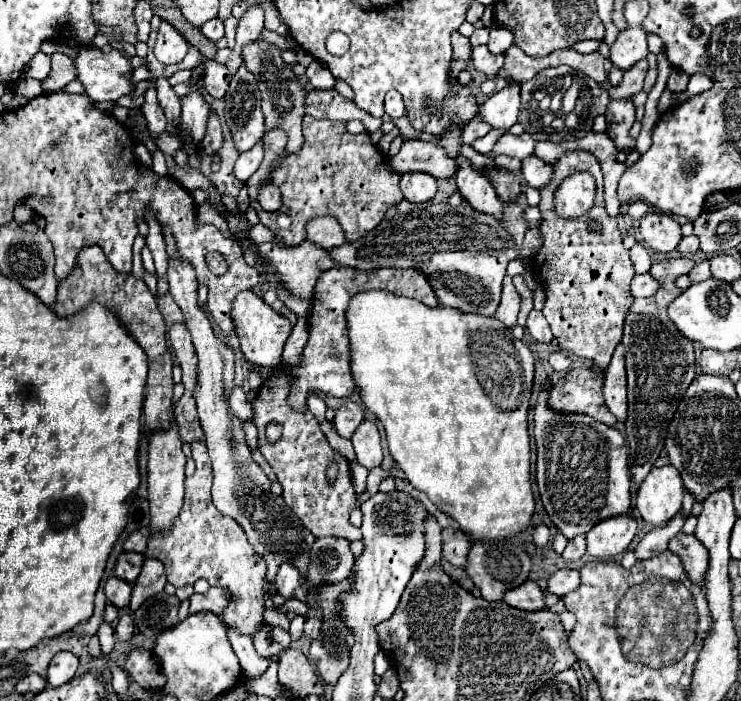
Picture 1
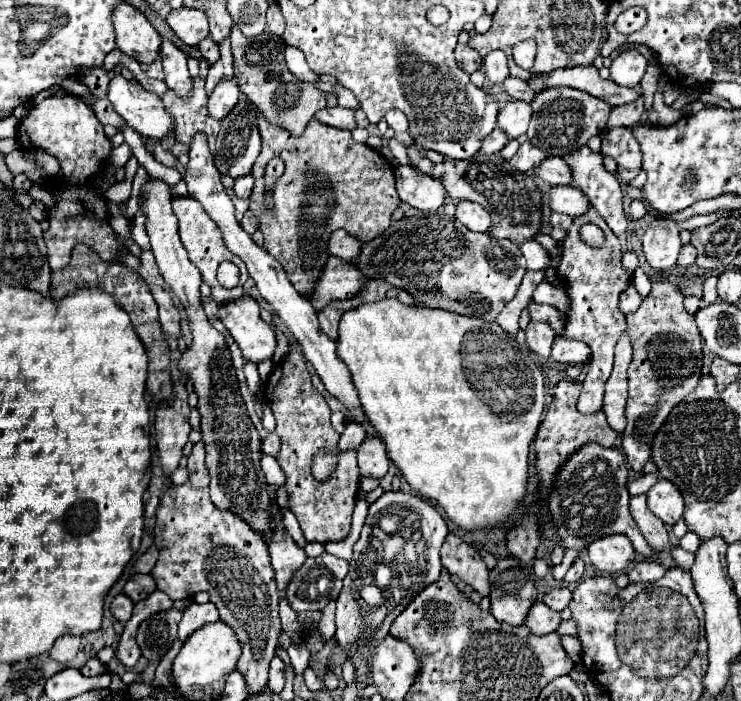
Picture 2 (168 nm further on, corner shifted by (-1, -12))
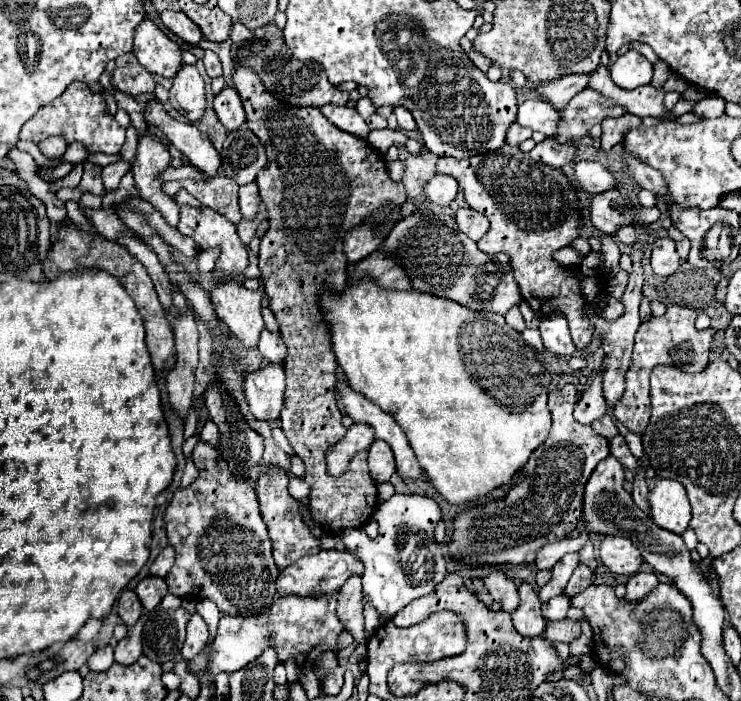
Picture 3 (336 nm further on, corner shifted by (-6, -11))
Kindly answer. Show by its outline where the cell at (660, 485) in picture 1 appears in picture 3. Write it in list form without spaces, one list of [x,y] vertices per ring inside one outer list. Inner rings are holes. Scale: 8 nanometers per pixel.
[[[659,479],[649,493],[653,521],[671,533],[681,535],[691,521],[691,507],[685,487],[679,481]]]

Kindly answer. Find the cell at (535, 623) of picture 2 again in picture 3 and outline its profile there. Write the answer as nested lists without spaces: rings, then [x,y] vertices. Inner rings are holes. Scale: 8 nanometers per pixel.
[[[563,619],[563,621],[553,621],[547,625],[545,639],[551,643],[571,643],[581,635],[581,625],[579,621]]]

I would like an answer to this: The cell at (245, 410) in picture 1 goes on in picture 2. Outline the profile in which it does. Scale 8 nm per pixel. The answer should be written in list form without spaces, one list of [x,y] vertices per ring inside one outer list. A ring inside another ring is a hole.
[[[268,432],[262,442],[260,442],[260,450],[264,454],[270,454],[270,456],[276,456],[278,454],[278,446],[280,446],[280,438],[274,434],[274,432]]]

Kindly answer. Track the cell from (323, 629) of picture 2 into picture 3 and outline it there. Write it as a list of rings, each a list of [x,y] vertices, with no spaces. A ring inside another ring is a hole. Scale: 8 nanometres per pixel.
[[[351,575],[351,579],[347,579],[347,583],[341,587],[335,613],[343,621],[345,629],[355,637],[355,643],[365,645],[367,635],[361,603],[361,575]]]

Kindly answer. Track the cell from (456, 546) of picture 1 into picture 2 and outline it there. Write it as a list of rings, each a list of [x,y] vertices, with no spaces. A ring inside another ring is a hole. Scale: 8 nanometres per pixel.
[[[448,534],[442,544],[442,566],[450,574],[456,574],[460,580],[470,584],[482,596],[490,592],[486,564],[482,562],[480,554],[456,534]]]

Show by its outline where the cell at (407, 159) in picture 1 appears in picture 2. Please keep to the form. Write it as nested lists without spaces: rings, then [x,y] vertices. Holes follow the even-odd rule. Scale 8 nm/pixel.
[[[410,146],[408,158],[410,158],[410,164],[418,172],[438,180],[446,188],[450,198],[472,200],[472,202],[478,202],[480,206],[484,206],[492,216],[490,236],[508,238],[514,244],[520,244],[522,240],[530,240],[538,232],[538,228],[540,228],[540,216],[538,216],[540,192],[538,192],[534,180],[530,178],[530,174],[510,168],[508,162],[504,162],[498,154],[492,154],[492,156],[478,154],[476,158],[470,158],[470,160],[460,160],[460,162],[444,160],[442,164],[434,164],[426,156],[422,156],[416,146]]]

